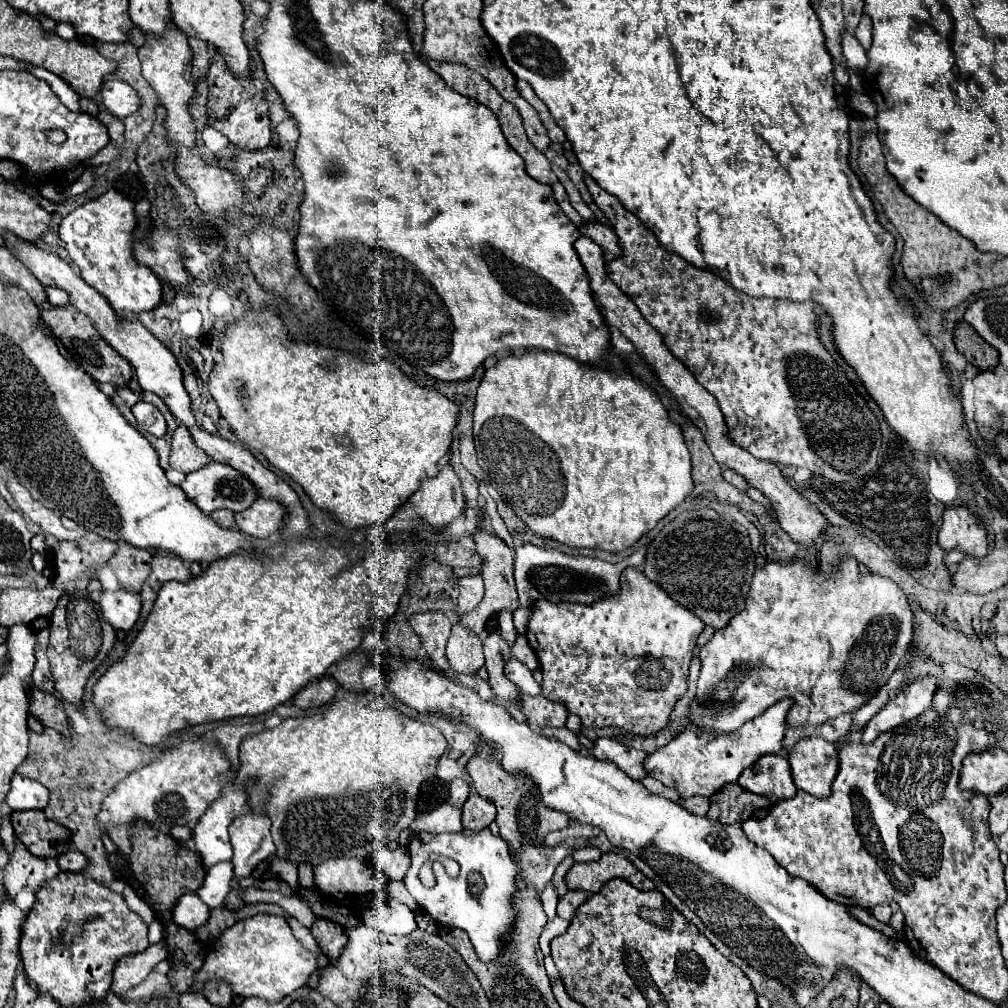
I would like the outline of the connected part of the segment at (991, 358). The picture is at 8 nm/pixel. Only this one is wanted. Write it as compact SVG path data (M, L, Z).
M958 323L954 331L954 343L958 351L972 363L978 371L988 371L998 365L998 351L990 347L968 323Z

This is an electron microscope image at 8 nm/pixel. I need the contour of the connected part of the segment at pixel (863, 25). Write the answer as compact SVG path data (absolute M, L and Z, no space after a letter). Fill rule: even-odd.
M862 15L860 25L858 25L858 29L856 29L854 35L856 35L856 39L860 41L860 45L864 49L870 49L870 43L872 43L872 21L866 15Z

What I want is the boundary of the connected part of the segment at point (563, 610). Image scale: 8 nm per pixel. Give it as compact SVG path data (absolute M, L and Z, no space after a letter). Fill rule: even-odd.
M628 567L620 575L620 591L616 595L606 595L592 605L552 603L548 599L534 601L526 637L540 661L544 697L564 703L588 729L618 727L648 737L666 729L676 701L686 693L688 665L702 629L704 623L684 605L674 601L658 583L646 579L642 569Z

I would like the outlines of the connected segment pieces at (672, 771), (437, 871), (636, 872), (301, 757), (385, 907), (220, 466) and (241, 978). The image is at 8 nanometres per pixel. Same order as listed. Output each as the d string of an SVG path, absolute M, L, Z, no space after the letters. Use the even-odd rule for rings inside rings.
M782 699L772 707L768 707L756 719L744 723L742 727L730 733L716 733L690 723L668 745L660 747L656 753L646 757L646 769L652 777L662 781L664 785L674 787L678 795L684 799L694 795L710 797L716 791L720 791L720 787L738 781L740 773L748 769L760 755L782 751L782 741L786 733L786 715L790 707L792 699Z
M488 827L482 831L470 831L462 829L458 833L414 833L408 843L408 855L412 859L410 869L404 875L404 885L408 893L416 899L416 903L426 909L432 919L442 927L460 927L468 933L472 939L472 945L482 961L494 961L500 955L500 947L510 935L514 923L514 879L518 875L518 865L514 863L508 843L502 841L502 837L492 835ZM434 855L446 855L460 863L458 877L450 877L444 871L444 865L434 859ZM424 863L432 865L436 885L424 887L418 879L418 871Z
M614 851L604 853L594 863L574 863L566 875L566 883L568 883L568 887L596 893L602 889L604 883L608 883L610 879L616 879L616 877L630 881L640 891L654 889L654 883L630 859L626 859L622 853L614 853Z
M348 691L344 695L344 699L332 699L330 703L324 705L324 711L316 711L312 715L306 717L288 717L284 719L278 727L268 729L268 731L260 731L256 735L248 735L244 737L244 741L240 743L240 771L238 771L238 783L242 783L242 779L250 779L256 777L258 781L248 789L248 803L258 809L258 811L266 811L272 819L272 839L276 849L274 857L286 857L290 861L294 861L296 865L302 861L312 863L314 867L318 863L324 861L324 857L360 857L366 859L370 857L376 849L386 847L386 843L396 841L398 835L404 831L404 827L408 829L408 825L414 821L414 813L416 813L416 805L420 795L420 787L422 783L434 775L436 765L440 755L446 751L446 739L440 733L438 727L432 727L430 723L422 723L422 721L414 721L402 713L398 713L394 707L390 707L380 695L376 693L356 693L356 691Z
M373 898L369 907L361 912L361 918L361 922L366 923L366 925L372 925L374 929L380 929L380 931L390 933L390 935L408 935L416 929L414 911L396 899Z
M210 461L208 465L204 465L204 467L188 473L180 487L184 489L186 497L190 501L194 501L208 515L212 511L220 509L222 505L230 505L230 511L238 513L238 511L248 509L258 499L258 489L256 489L256 485L246 475L242 475L234 467L230 467L226 463L218 463L218 461Z
M258 913L234 923L216 939L216 945L212 943L212 949L206 953L204 965L194 977L192 991L202 991L206 981L220 979L230 985L234 995L282 1001L292 991L304 987L308 983L308 977L316 969L316 957L296 941L288 921L282 915ZM244 929L248 929L246 935ZM244 983L250 995L244 995Z

